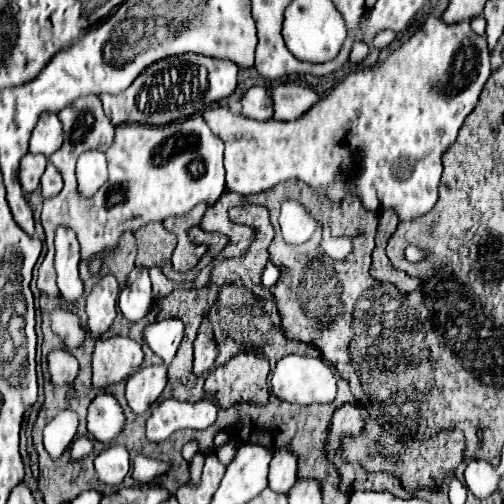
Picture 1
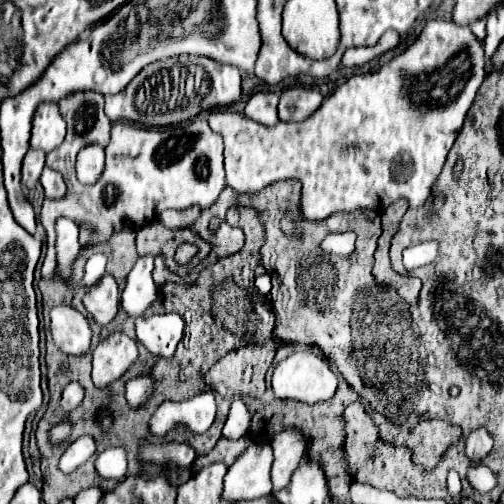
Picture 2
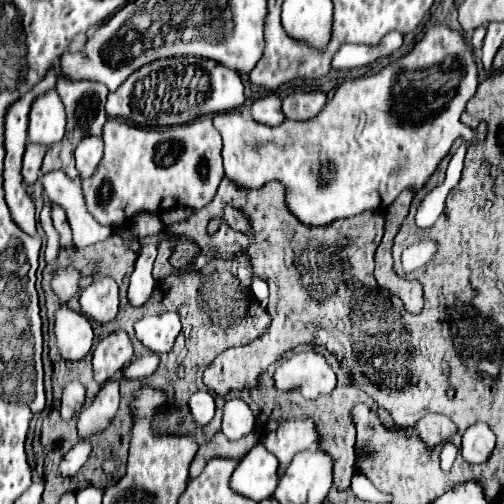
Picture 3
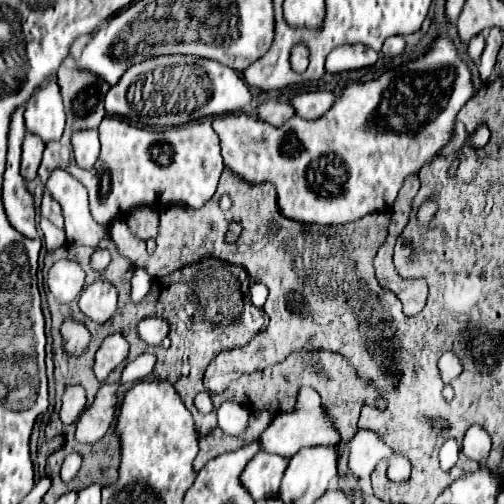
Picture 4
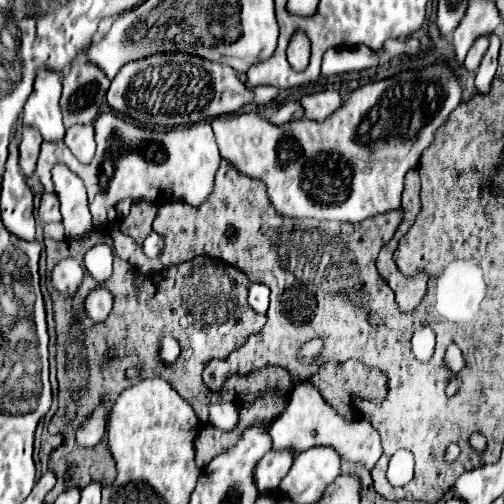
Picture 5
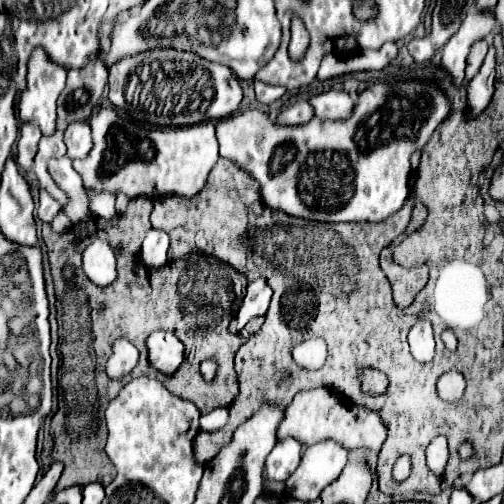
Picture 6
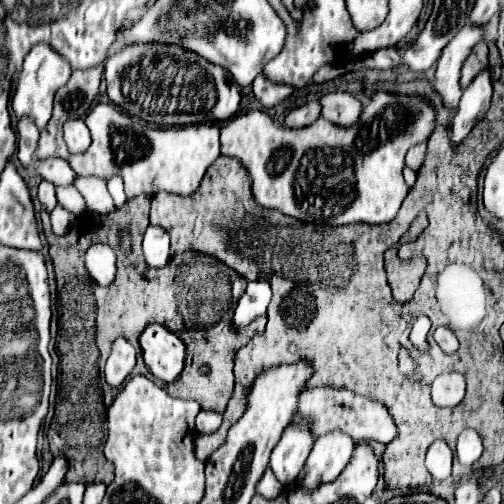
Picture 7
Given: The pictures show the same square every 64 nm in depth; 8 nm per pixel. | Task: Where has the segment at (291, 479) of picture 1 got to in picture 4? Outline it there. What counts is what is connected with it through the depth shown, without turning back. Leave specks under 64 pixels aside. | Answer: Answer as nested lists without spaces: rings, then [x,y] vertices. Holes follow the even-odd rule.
[[[300,388],[298,394],[298,408],[292,414],[278,414],[272,424],[262,432],[260,436],[262,448],[266,452],[274,452],[280,454],[284,458],[292,458],[300,448],[304,446],[338,446],[340,436],[338,432],[332,428],[330,420],[326,418],[322,406],[318,406],[318,392],[314,388]]]

